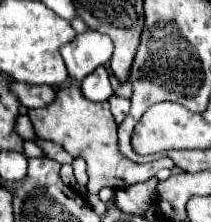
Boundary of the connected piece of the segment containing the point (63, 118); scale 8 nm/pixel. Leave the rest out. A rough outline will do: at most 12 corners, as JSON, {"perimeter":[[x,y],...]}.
{"perimeter":[[75,84],[31,108],[39,140],[87,162],[87,192],[147,182],[169,158],[135,164],[117,150],[109,102]]}

